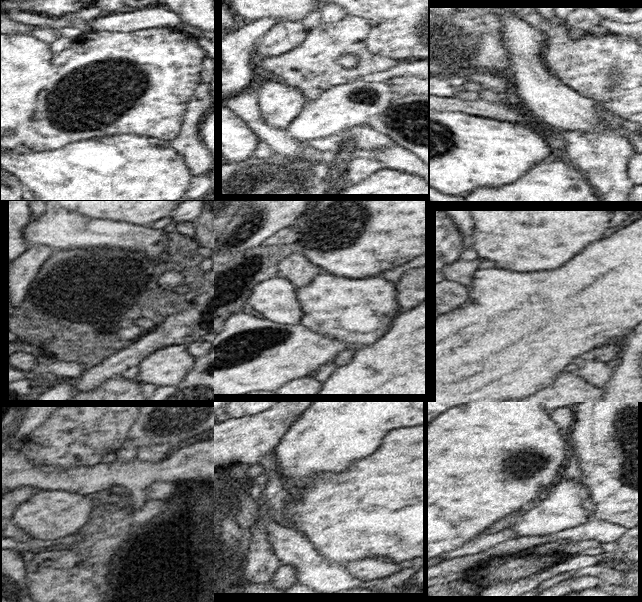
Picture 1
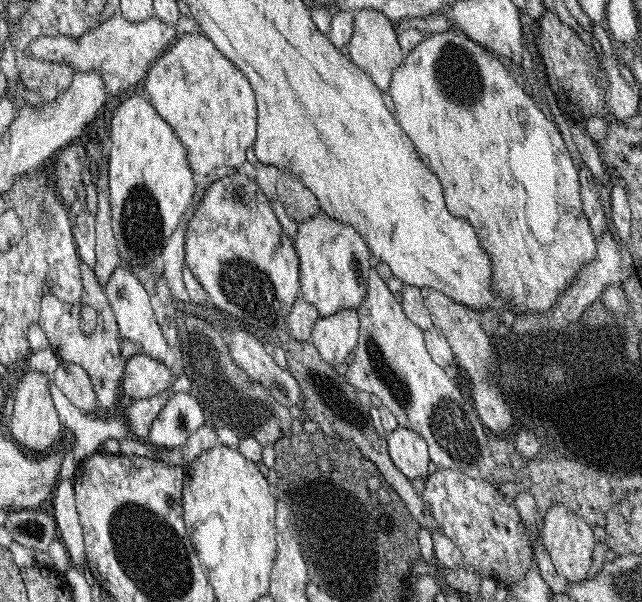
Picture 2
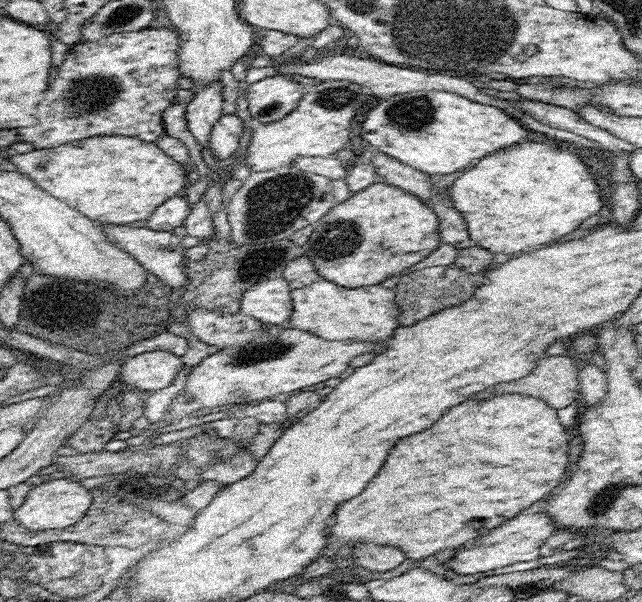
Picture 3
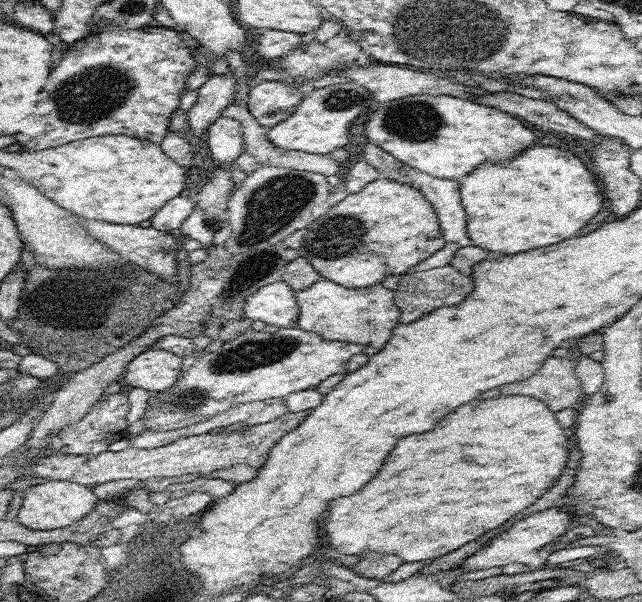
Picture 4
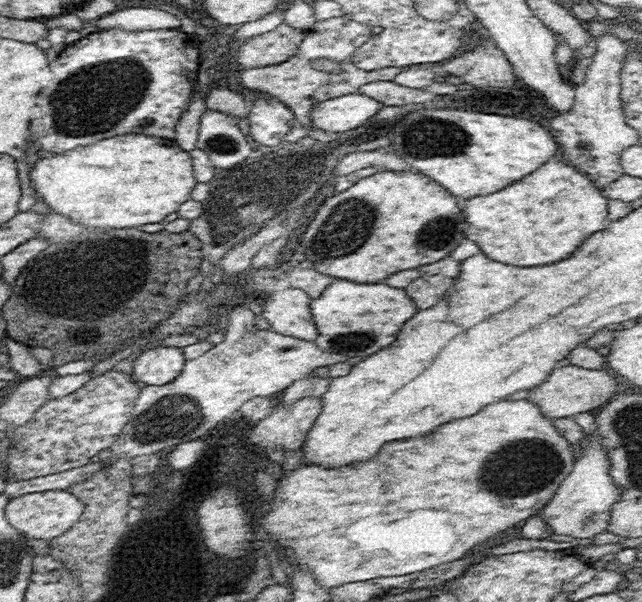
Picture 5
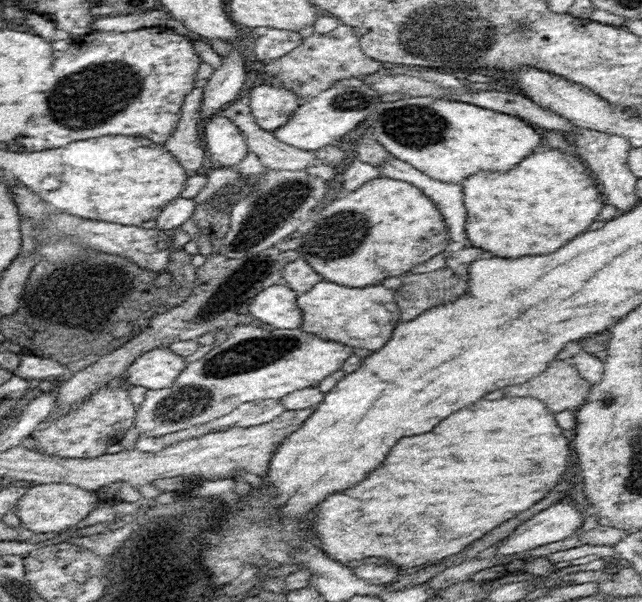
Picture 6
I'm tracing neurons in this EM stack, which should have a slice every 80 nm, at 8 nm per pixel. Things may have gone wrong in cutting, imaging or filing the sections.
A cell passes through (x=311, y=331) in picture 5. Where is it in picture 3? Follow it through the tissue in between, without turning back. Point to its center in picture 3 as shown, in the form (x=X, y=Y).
(x=270, y=301)

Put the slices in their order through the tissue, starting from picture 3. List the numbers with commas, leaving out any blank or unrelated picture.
3, 4, 6, 1, 2, 5

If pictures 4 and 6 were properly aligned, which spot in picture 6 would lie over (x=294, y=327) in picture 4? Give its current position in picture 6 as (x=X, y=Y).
(x=294, y=327)

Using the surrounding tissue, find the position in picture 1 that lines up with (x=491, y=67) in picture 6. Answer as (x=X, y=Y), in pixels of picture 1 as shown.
(x=492, y=75)

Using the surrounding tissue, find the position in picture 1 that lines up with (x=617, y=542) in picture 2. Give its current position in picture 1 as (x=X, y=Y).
(x=41, y=565)

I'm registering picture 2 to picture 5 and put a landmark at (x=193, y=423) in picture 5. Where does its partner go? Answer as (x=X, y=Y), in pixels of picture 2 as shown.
(x=460, y=410)

